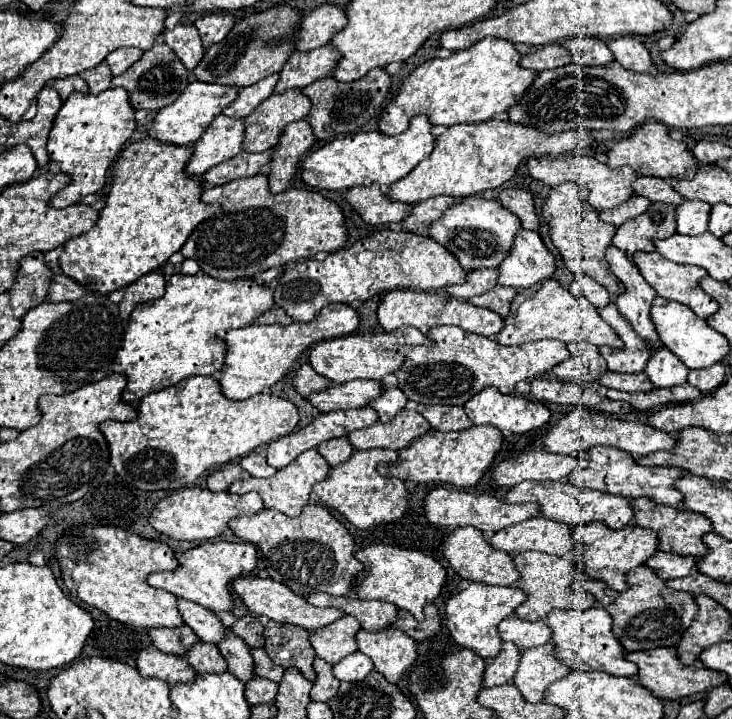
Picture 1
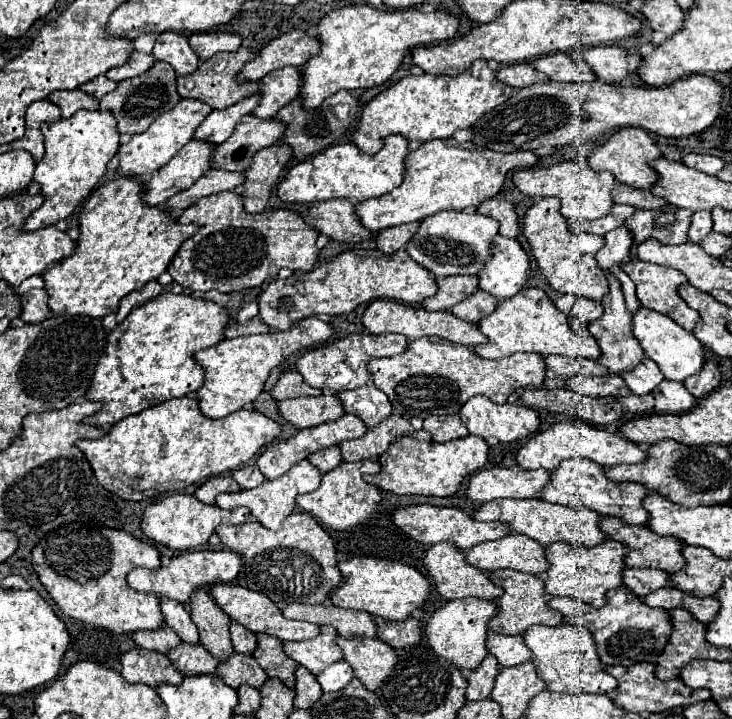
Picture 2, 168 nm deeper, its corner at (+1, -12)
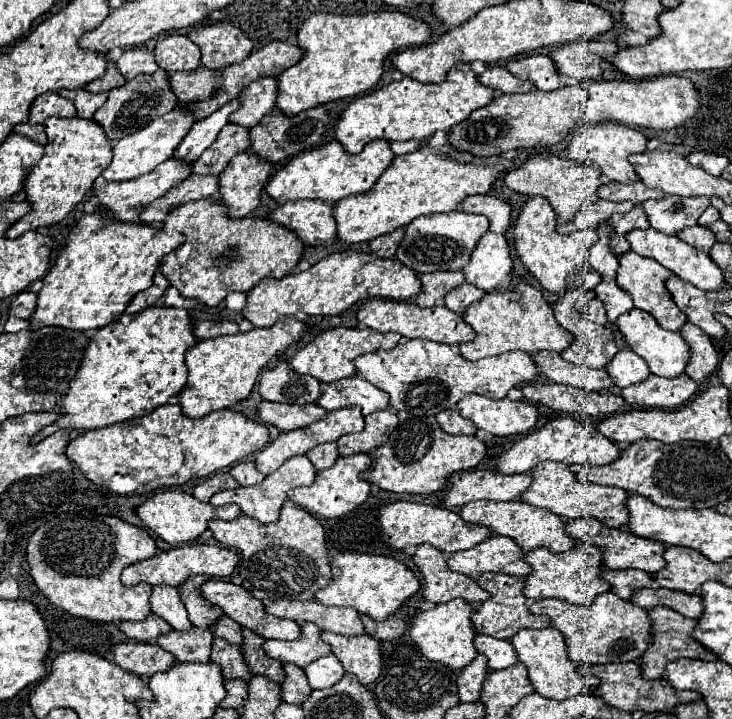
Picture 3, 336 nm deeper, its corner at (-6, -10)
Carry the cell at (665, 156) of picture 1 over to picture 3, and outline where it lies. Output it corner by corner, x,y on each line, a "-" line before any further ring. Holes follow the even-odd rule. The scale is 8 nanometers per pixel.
603,122
603,124
593,124
593,126
581,126
575,132
567,150
569,150
569,158
573,158
577,162
597,164
601,168
603,176
607,176
609,180
639,182
637,172
629,164
629,156
647,150
647,136
629,126
617,126
613,122

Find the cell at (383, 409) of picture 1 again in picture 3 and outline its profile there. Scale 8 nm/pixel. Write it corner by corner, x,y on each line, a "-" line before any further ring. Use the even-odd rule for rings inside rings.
361,376
323,384
323,394
317,402
327,410
359,406
363,410
363,416
389,408
389,398
381,390
377,390
377,386
365,382

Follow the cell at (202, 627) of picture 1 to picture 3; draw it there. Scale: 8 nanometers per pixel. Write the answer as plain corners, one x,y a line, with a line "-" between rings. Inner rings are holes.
155,586
151,594
151,610
153,614
167,620
175,630
191,630
193,624
187,618
187,610
181,602
177,588
173,586

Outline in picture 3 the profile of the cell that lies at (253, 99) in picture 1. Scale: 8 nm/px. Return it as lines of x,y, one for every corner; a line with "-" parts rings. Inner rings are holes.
231,100
221,110
195,122
195,126
189,130
185,140
177,146
175,156
185,158
187,162
195,162
217,140
219,130
229,122
229,114
233,114
233,110
239,108
241,108
241,100

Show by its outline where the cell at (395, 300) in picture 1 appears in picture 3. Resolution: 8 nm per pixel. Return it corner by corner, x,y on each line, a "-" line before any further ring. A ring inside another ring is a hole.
377,298
377,300
367,300
359,308
357,318
361,324
377,332
399,332
405,338
427,338
427,340
449,344
449,346
471,342
477,336
475,330
463,320
463,316
457,312
451,312
447,306
419,308
417,304
411,304
411,302
395,302
395,300

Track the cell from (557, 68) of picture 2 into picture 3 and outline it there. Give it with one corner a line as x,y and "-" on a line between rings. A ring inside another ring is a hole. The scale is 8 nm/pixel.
531,54
507,64
507,68
521,80
533,80
539,90
557,90
563,88
565,82
557,74
553,62
545,54

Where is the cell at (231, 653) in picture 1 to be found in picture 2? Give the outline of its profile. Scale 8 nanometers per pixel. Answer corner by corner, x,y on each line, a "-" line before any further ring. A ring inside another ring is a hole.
196,588
188,602
192,622
200,632
200,644
222,660
222,656
230,656
234,652
228,634
230,618
216,606
210,594
204,588

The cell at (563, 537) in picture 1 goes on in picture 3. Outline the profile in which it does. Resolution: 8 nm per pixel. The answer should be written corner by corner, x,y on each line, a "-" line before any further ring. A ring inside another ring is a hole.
491,536
485,542
461,550
449,556
449,568
467,576
479,576
483,572
503,572
517,578
525,578
529,574
529,566
525,566
525,552
513,538

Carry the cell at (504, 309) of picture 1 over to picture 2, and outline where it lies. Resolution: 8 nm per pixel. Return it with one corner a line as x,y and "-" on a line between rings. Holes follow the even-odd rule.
476,290
474,294
466,296
462,302
454,304
450,312
454,316
466,320
466,322
476,324
480,320
480,316
490,314
496,308
496,304
498,304
498,298
494,298
494,296
490,296
490,294
482,292
482,290

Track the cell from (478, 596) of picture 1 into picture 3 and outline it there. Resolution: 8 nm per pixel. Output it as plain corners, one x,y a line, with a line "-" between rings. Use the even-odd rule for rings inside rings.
455,598
447,604
439,604
433,610
421,612
415,616
413,626
411,626
411,636
413,642
421,648
421,654
427,660
433,662
441,662
449,668
465,668
469,662
473,662
473,658
477,658
477,648
473,646
473,638
477,634
477,630
473,630
473,616
475,608
469,606
469,602
465,602
463,598

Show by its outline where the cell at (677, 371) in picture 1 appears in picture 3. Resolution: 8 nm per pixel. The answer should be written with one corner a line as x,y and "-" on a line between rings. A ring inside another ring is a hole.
633,350
617,352
605,370
609,372
611,380
619,388
633,386
637,382
643,382
643,378
651,376
649,366
645,366
645,362
641,362
641,358
637,354
633,354

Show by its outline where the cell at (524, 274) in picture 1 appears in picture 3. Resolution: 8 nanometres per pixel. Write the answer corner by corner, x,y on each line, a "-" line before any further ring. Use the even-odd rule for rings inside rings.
493,232
485,234
485,238
479,240
477,250
471,256
471,262
463,268
467,282
485,292
495,290
511,274
511,270
511,248
505,236

